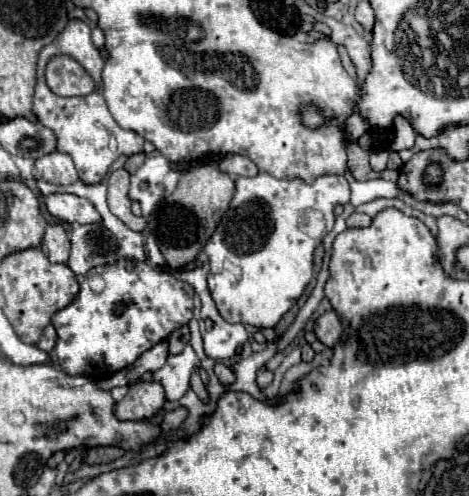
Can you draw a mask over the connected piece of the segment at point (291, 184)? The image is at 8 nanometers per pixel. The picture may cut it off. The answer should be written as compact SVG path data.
M259 172L253 178L237 178L235 186L237 190L229 210L205 244L205 254L209 256L211 264L209 292L217 304L219 314L227 322L273 328L281 316L299 300L305 286L309 284L313 276L313 250L321 242L323 234L329 232L335 224L335 206L349 202L349 184L343 176L321 176L309 184L301 178L279 180L267 172Z

